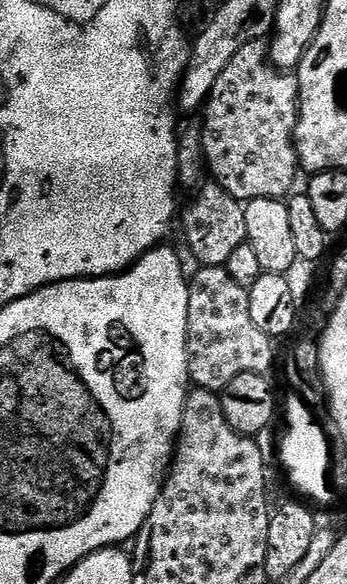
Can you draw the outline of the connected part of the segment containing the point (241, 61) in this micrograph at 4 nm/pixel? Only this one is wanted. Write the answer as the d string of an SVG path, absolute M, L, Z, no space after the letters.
M264 40L252 41L243 46L235 59L227 63L223 75L219 75L203 106L205 122L200 122L199 128L212 180L242 203L255 199L288 198L294 192L293 180L299 174L297 142L293 136L300 102L296 72L278 69L269 59L269 46Z

